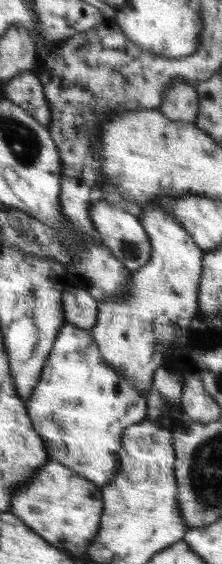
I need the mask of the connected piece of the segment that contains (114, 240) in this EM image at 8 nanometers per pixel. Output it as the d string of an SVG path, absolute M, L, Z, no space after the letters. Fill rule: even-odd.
M94 201L90 204L91 223L95 227L98 239L119 262L122 262L130 272L145 266L151 258L152 247L143 229L136 211L123 210L121 207L109 204L107 201Z

